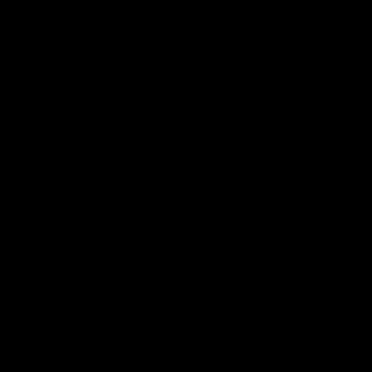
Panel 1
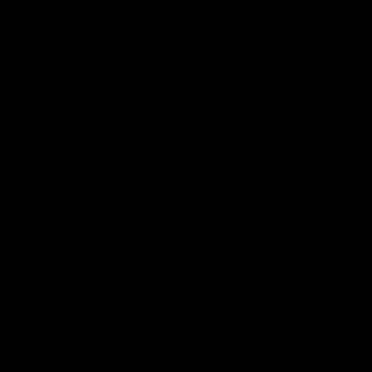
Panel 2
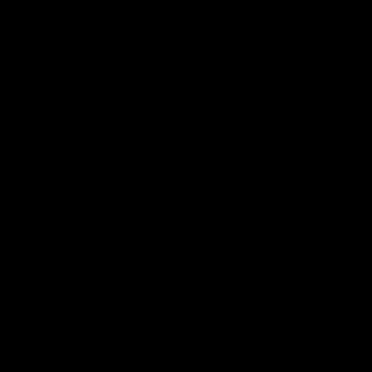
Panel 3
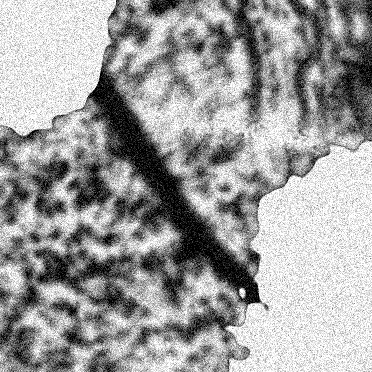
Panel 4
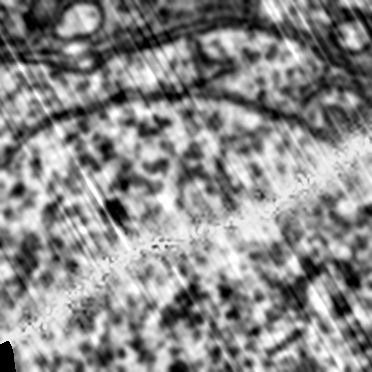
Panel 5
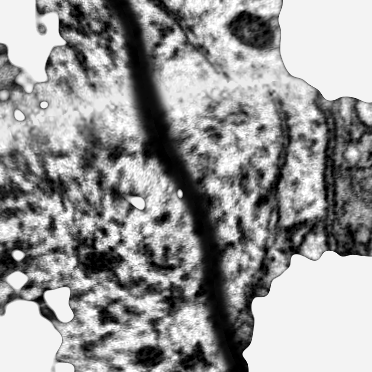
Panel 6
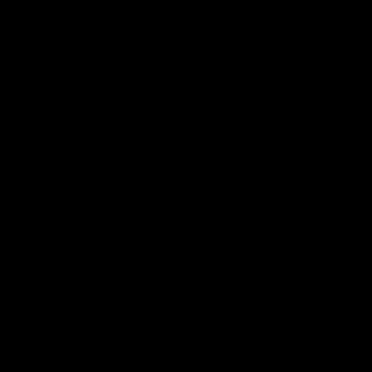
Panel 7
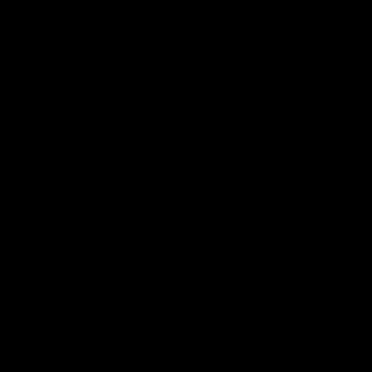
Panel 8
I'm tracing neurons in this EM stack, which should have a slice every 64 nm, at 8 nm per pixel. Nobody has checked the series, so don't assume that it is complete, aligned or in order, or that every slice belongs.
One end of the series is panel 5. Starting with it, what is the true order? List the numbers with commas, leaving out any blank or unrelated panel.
5, 6, 4

